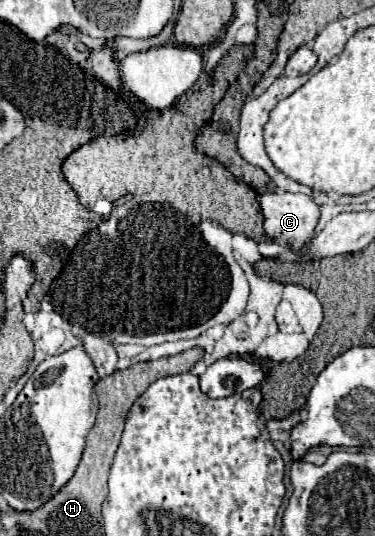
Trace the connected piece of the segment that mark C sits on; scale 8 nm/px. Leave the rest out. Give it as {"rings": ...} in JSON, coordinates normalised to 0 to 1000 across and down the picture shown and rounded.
{"rings":[[[712,358],[712,362],[691,362],[685,373],[696,381],[696,396],[707,407],[701,429],[744,459],[797,466],[797,463],[808,463],[813,448],[824,448],[824,440],[835,440],[840,418],[851,410],[851,384],[824,366],[781,362],[781,358]]]}

